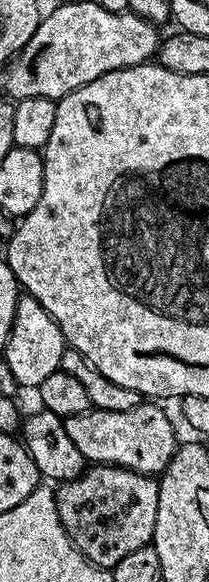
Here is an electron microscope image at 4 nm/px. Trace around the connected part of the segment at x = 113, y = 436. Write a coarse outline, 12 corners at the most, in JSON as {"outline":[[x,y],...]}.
{"outline":[[158,408],[94,409],[64,419],[92,465],[158,477],[177,447]]}

